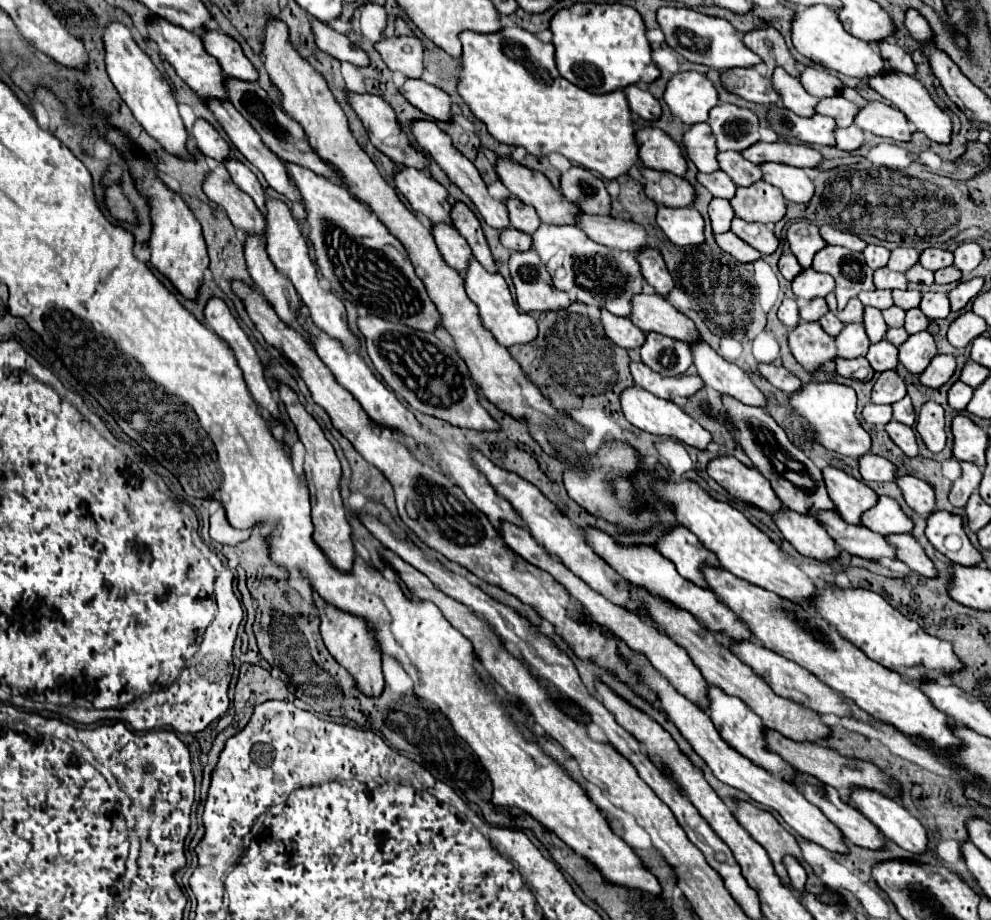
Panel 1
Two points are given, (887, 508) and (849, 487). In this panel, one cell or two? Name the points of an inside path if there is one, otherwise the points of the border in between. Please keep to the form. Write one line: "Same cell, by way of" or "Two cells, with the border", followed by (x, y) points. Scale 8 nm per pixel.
Two cells, with the border (861, 523), (861, 515), (866, 510), (869, 510), (873, 505), (876, 505), (879, 495)

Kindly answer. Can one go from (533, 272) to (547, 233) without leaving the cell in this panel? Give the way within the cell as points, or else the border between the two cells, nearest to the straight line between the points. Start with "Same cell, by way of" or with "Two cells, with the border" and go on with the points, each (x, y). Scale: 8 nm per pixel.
Two cells, with the border (531, 249), (537, 254), (537, 257), (540, 257), (541, 265), (544, 265), (545, 269), (550, 273), (556, 288), (567, 292), (571, 301)

